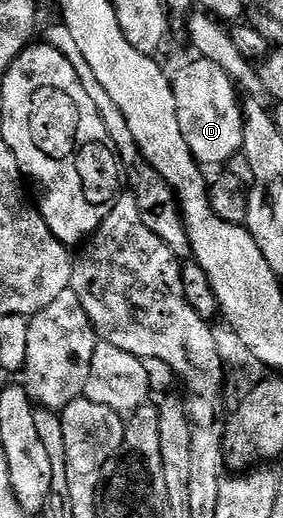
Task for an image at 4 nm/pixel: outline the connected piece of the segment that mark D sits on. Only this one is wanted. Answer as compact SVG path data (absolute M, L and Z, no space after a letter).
M194 58L178 73L173 73L172 83L176 110L180 118L180 131L184 134L184 142L188 142L188 150L203 166L209 164L229 165L233 156L242 150L242 105L239 89L230 75L216 62L208 62Z

